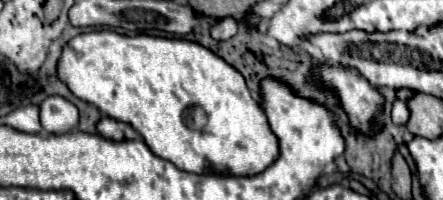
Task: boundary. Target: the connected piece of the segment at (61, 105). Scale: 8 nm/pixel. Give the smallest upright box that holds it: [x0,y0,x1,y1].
[40,96,78,134]

